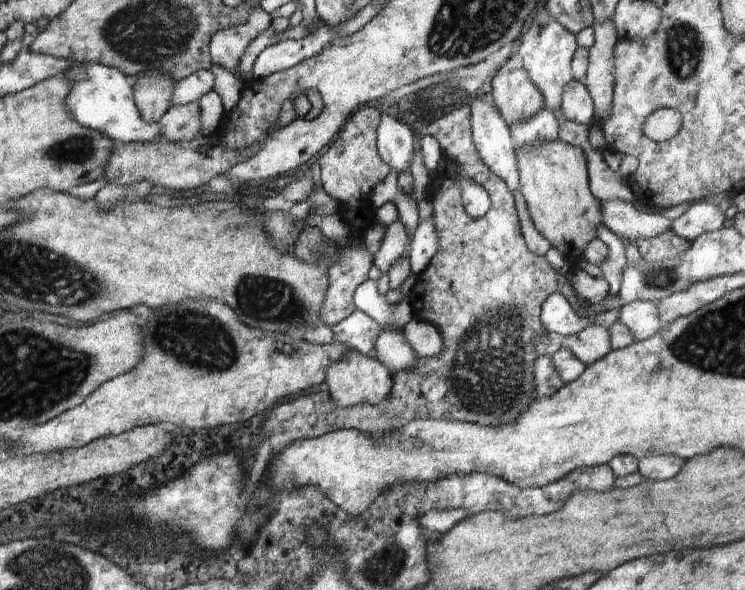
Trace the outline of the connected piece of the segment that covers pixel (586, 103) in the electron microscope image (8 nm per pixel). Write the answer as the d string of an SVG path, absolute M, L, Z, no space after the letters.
M572 79L564 86L562 112L566 120L576 124L590 124L594 118L593 100L583 81Z

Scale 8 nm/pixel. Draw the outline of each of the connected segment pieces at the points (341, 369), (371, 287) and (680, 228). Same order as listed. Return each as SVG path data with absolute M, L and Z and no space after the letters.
M350 349L346 354L346 360L333 362L325 372L326 383L331 394L331 405L333 408L348 408L354 405L369 404L376 406L382 400L390 396L393 380L391 372L379 360L368 358L357 350Z
M365 280L353 294L354 306L375 320L379 325L394 326L403 329L412 318L415 318L414 308L408 305L404 298L398 305L389 305L386 296L380 296L377 281Z
M696 202L682 216L671 218L670 229L684 240L692 242L703 234L717 231L724 226L726 214L718 208L718 204Z

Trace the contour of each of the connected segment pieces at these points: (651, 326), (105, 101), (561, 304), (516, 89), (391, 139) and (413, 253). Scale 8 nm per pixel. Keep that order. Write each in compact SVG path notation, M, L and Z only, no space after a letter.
M658 301L626 303L620 308L620 320L618 322L632 332L634 343L642 342L654 336L662 323L658 318Z
M74 61L72 68L64 72L63 78L66 78L72 86L70 92L64 100L68 112L72 118L92 130L98 130L112 138L114 141L120 141L122 144L136 144L149 142L163 142L160 136L160 122L146 122L142 120L138 108L136 108L131 79L124 76L118 68L102 66L97 62Z
M554 293L542 302L539 319L540 324L547 331L556 332L562 336L572 336L592 324L592 320L598 318L598 315L592 314L588 318L578 316L562 294Z
M504 67L492 77L492 102L508 128L543 109L544 98L524 68L508 72Z
M381 115L377 130L377 149L389 172L408 172L414 156L414 129L392 116Z
M431 215L416 227L412 242L410 242L408 260L412 273L422 274L436 252L438 252L438 236L434 228L434 218Z

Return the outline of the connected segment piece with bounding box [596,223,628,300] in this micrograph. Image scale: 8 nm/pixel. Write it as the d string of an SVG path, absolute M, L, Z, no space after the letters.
M604 223L598 224L596 234L598 234L597 237L608 246L608 257L602 262L600 270L602 270L603 279L606 280L608 286L610 286L610 300L614 300L614 298L619 295L620 282L622 282L622 270L624 270L624 266L628 263L625 246L621 240L618 240L618 238L604 226Z

